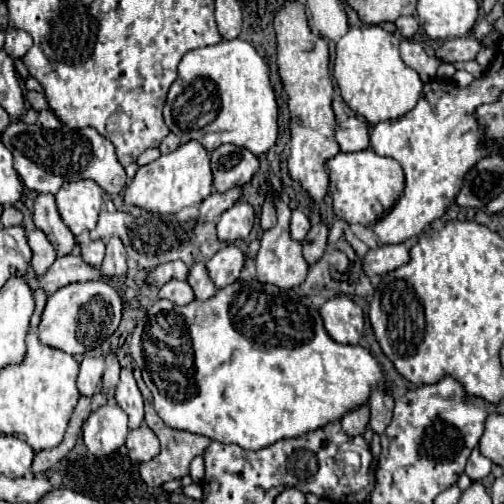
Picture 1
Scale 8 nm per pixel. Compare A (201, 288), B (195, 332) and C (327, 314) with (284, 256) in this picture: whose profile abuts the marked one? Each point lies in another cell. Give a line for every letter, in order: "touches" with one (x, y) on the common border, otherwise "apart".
A: apart
B: touches (275, 285)
C: apart

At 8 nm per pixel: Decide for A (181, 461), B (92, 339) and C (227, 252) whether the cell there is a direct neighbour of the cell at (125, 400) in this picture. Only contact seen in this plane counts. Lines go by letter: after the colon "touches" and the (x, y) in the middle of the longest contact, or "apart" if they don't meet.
A: touches (140, 392)
B: apart
C: apart

